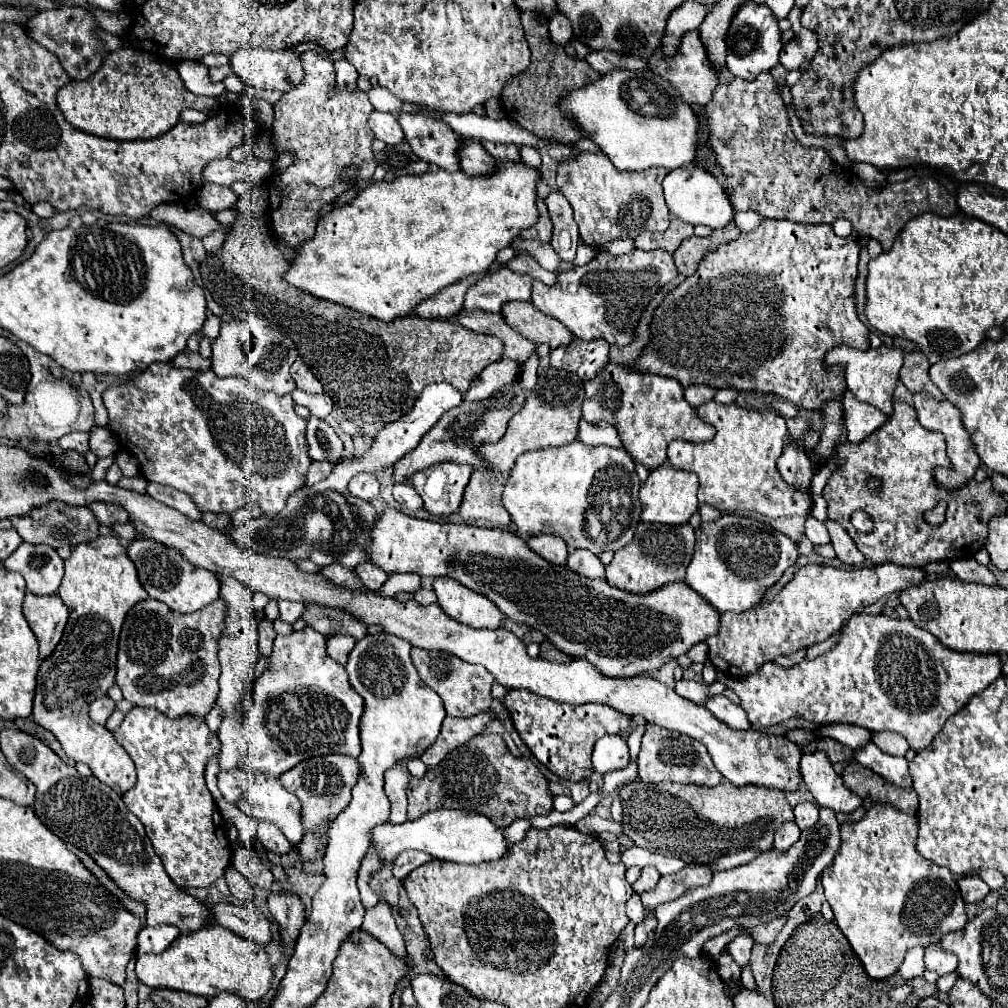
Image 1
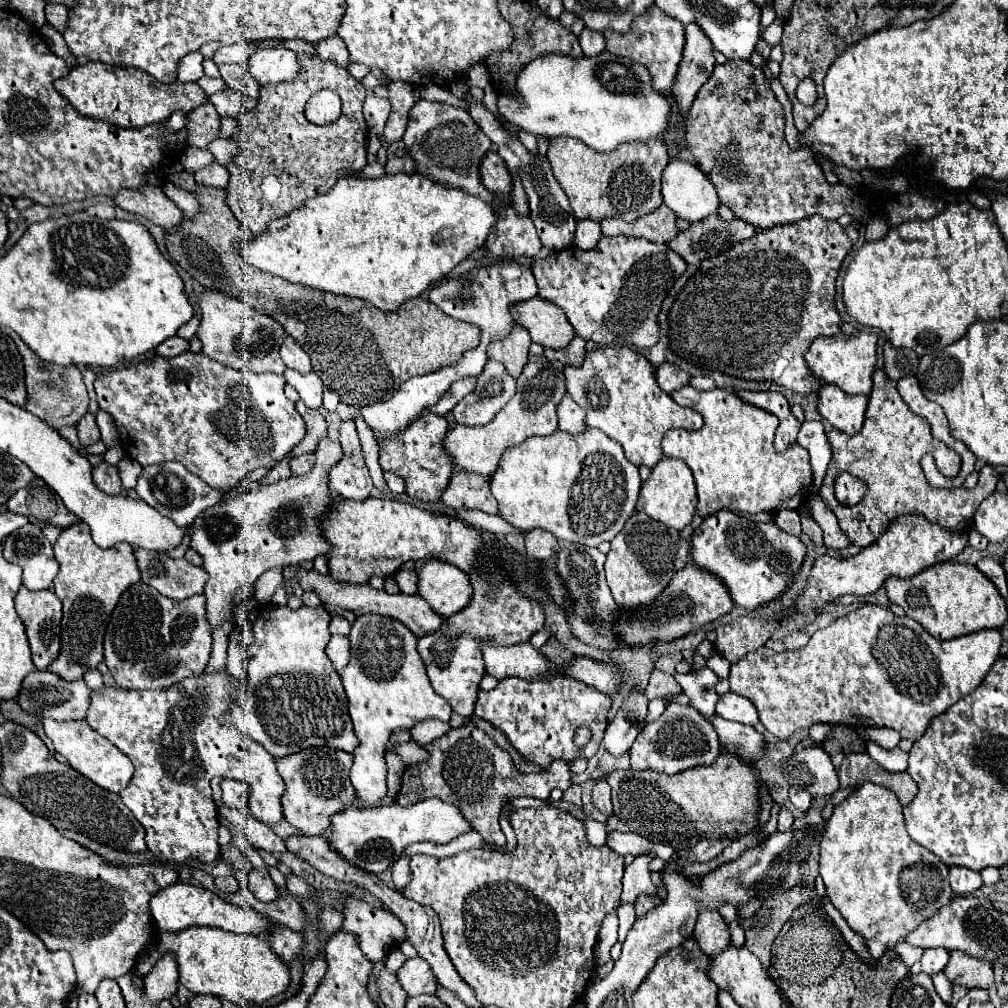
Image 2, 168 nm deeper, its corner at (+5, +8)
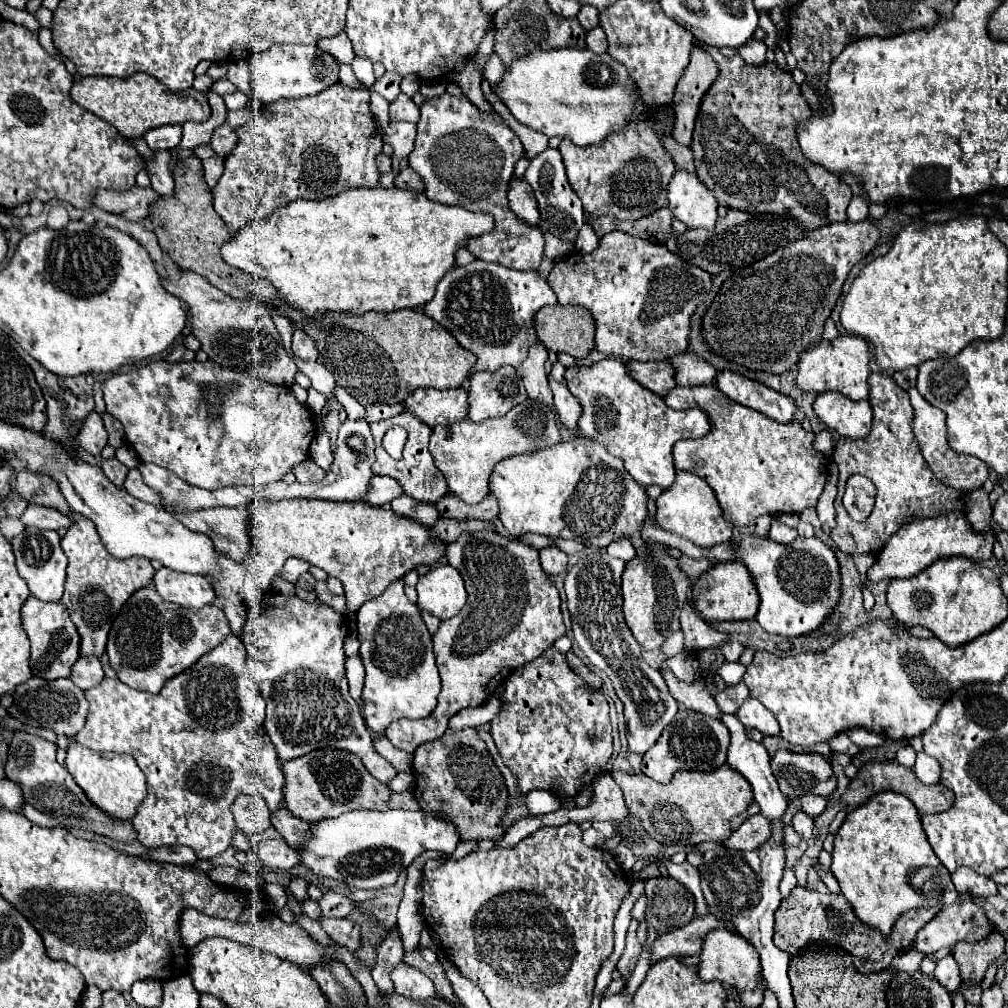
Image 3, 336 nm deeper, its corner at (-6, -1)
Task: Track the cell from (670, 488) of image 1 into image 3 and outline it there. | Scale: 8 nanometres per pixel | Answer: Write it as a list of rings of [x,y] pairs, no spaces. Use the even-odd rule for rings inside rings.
[[[679,470],[677,480],[667,490],[663,490],[663,494],[655,500],[655,506],[657,506],[657,514],[655,514],[657,528],[663,528],[681,538],[687,538],[701,548],[711,548],[731,540],[733,526],[723,520],[723,512],[717,504],[713,490],[707,486],[705,480],[701,480],[695,474]]]

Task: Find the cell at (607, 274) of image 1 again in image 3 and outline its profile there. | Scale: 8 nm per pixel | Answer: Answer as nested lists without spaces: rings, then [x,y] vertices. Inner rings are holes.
[[[611,232],[601,238],[599,248],[591,254],[571,252],[555,262],[549,278],[549,286],[557,294],[559,304],[573,304],[587,308],[595,318],[595,348],[605,356],[617,356],[623,360],[669,360],[677,352],[687,350],[689,342],[689,318],[697,304],[711,288],[711,274],[677,258],[663,244],[629,236],[625,232]]]

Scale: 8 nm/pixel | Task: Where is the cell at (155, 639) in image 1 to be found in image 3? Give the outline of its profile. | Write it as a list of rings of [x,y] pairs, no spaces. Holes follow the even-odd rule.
[[[147,586],[137,590],[115,618],[109,632],[107,656],[111,668],[117,672],[123,684],[157,694],[169,678],[185,672],[189,666],[193,666],[193,662],[205,656],[207,650],[219,646],[229,634],[229,622],[217,604],[207,604],[199,610],[181,608],[165,602],[153,586]]]

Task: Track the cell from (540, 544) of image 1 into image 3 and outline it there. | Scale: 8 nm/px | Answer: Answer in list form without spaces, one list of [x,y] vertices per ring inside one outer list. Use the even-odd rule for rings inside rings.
[[[547,546],[547,548],[541,548],[539,550],[539,560],[541,560],[541,566],[547,574],[555,576],[555,574],[561,574],[565,572],[567,568],[567,554],[561,552],[559,548],[555,546]]]

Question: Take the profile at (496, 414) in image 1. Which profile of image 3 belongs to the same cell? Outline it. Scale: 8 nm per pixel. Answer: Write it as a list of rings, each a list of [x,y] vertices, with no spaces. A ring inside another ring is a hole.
[[[501,366],[493,374],[477,372],[469,382],[469,418],[473,422],[505,416],[513,406],[527,400],[523,382],[513,366]]]

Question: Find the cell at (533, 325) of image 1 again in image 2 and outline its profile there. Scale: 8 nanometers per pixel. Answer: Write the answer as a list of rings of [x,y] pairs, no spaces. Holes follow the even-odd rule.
[[[532,297],[524,303],[512,305],[510,313],[514,321],[522,325],[538,345],[562,349],[576,335],[564,311],[540,297]]]

